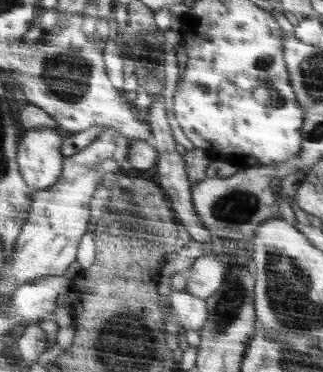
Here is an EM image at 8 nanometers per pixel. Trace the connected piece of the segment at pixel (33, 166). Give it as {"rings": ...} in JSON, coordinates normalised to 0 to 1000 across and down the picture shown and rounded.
{"rings":[[[115,341],[84,349],[59,390],[59,444],[87,505],[133,513],[183,492],[201,419],[189,347]]]}

